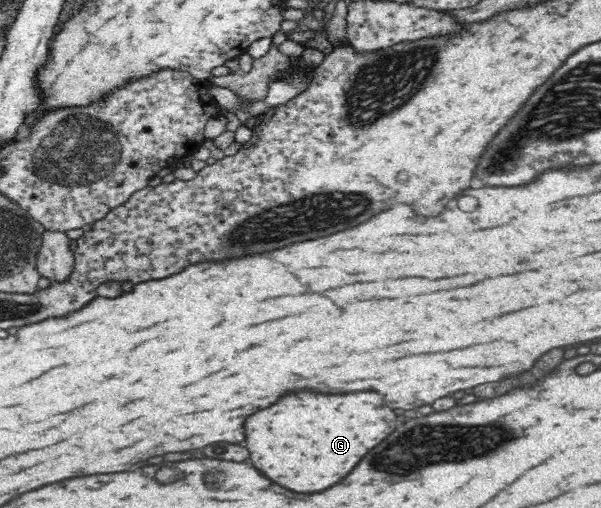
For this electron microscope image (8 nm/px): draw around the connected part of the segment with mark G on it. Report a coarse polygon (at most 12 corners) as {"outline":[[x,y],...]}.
{"outline":[[294,390],[246,418],[250,462],[294,492],[392,432],[378,392]]}

